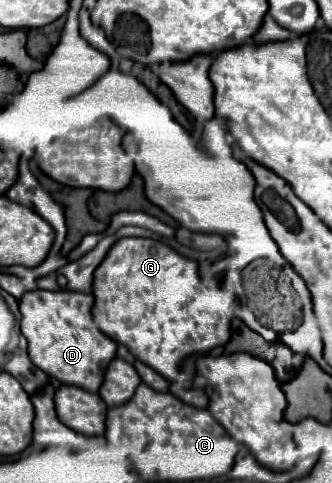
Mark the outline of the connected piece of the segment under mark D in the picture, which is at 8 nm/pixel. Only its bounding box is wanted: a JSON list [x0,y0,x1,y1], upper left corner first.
[20,291,116,393]

